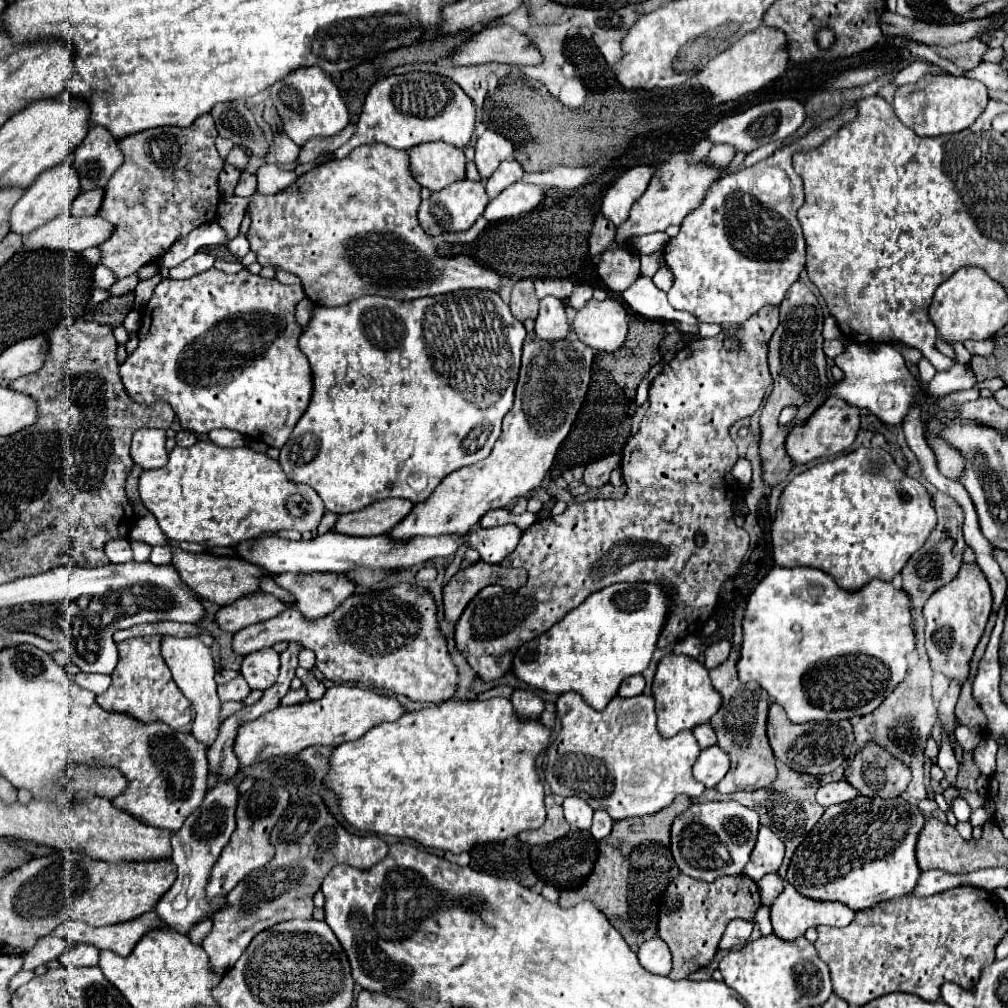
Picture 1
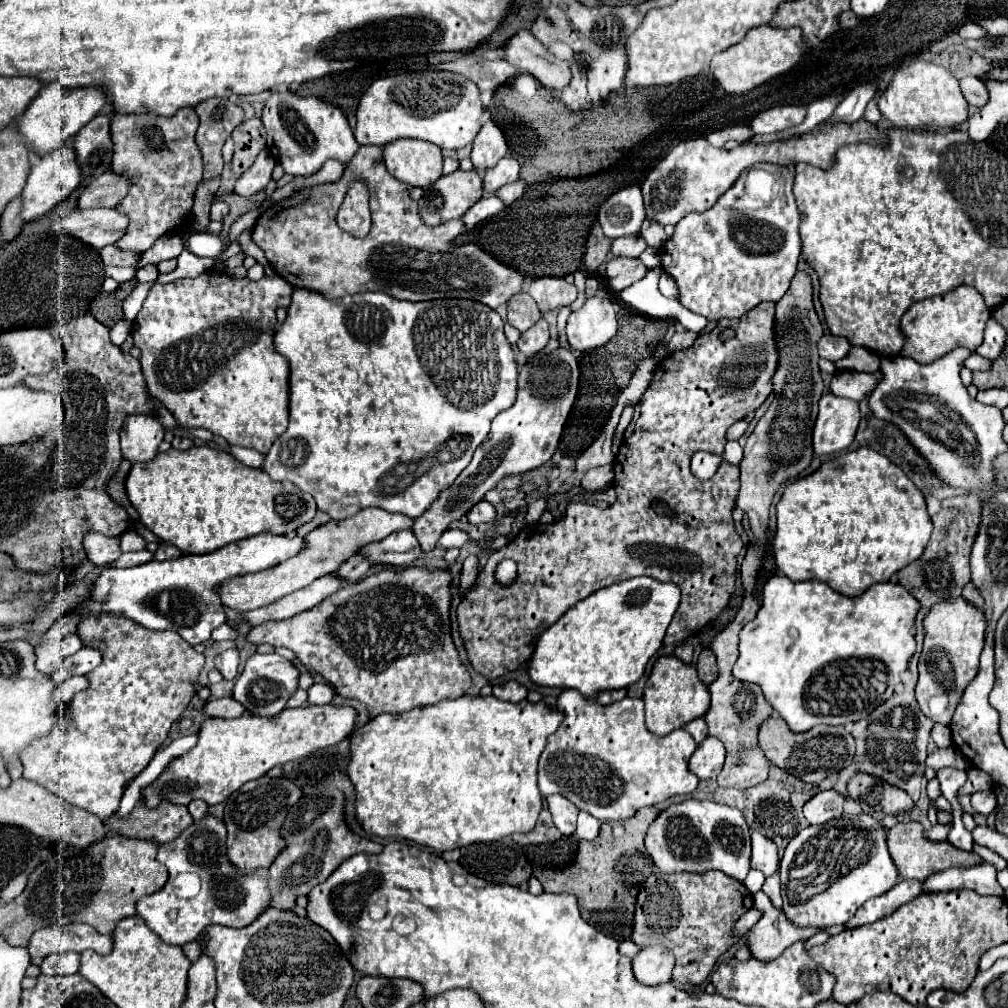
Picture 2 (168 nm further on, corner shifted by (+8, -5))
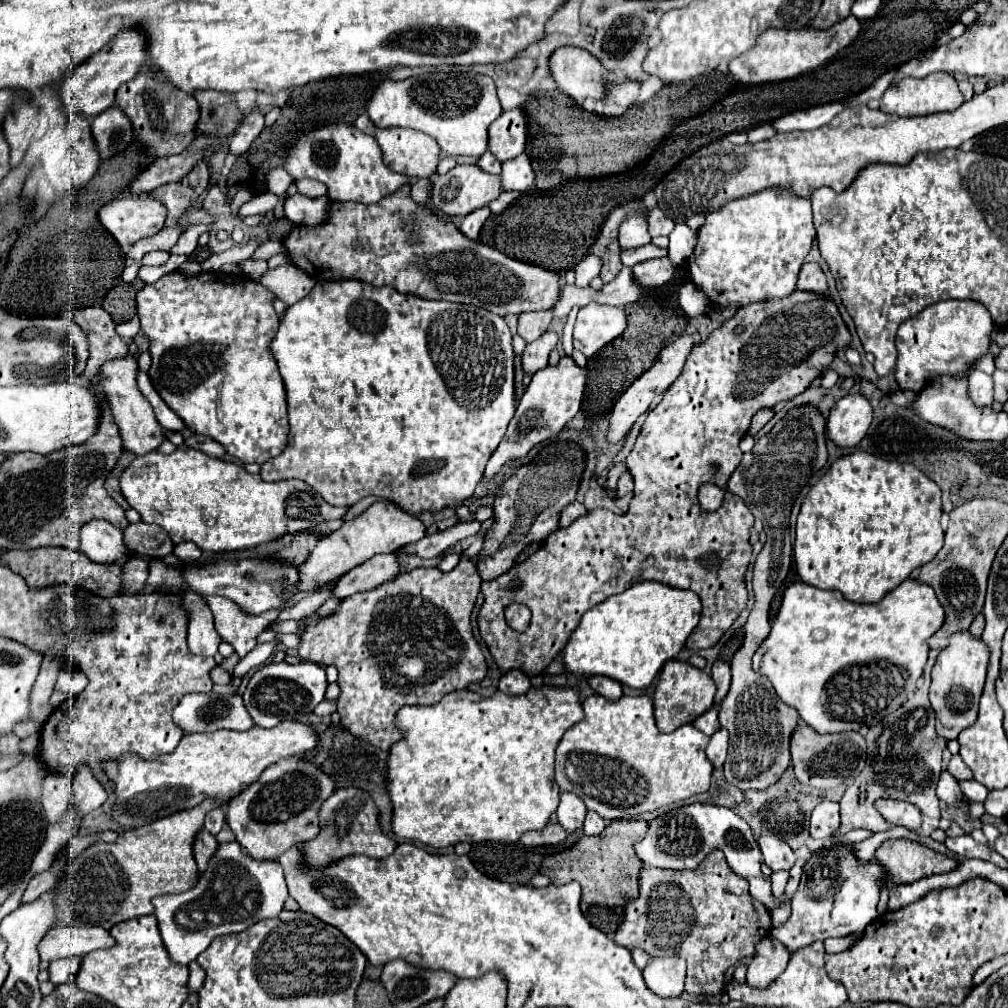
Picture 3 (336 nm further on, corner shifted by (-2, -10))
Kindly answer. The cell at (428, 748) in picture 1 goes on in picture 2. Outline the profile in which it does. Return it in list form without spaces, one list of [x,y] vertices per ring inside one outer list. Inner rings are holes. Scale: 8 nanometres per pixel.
[[[461,696],[457,700],[443,700],[441,704],[413,708],[411,712],[403,712],[403,714],[379,714],[369,724],[357,728],[349,738],[351,754],[347,762],[347,774],[355,786],[355,818],[361,824],[361,828],[371,836],[405,838],[405,840],[417,842],[419,846],[433,848],[435,852],[463,848],[473,842],[495,842],[515,832],[529,832],[535,828],[537,816],[541,812],[541,794],[537,788],[537,760],[543,748],[547,746],[547,738],[559,728],[561,720],[563,716],[555,708],[545,706],[543,702],[531,704],[523,700],[523,702],[511,704],[511,702],[501,702],[495,696],[485,696],[485,698]]]

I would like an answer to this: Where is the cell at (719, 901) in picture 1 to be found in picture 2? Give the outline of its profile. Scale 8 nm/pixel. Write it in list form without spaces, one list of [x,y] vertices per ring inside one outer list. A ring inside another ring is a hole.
[[[655,872],[637,896],[637,916],[631,940],[639,946],[665,946],[675,954],[673,982],[699,986],[713,970],[717,958],[731,946],[733,922],[753,906],[747,888],[723,872],[705,872],[705,876]]]

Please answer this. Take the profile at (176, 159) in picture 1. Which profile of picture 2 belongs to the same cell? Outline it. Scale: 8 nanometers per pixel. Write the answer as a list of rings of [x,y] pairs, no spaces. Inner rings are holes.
[[[183,108],[173,118],[163,116],[111,116],[113,162],[111,172],[131,182],[127,196],[117,204],[117,212],[129,218],[127,232],[117,240],[119,250],[143,254],[155,240],[187,226],[195,188],[203,178],[203,158],[195,142],[199,118],[193,108]]]

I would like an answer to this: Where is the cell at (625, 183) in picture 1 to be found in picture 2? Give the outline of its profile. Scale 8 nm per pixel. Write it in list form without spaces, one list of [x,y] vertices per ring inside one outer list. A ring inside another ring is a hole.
[[[637,184],[621,188],[599,208],[599,224],[607,238],[637,234],[643,220],[645,208],[641,188]]]

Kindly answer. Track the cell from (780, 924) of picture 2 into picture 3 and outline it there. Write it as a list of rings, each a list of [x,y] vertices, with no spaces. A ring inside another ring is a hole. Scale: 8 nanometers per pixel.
[[[773,937],[763,939],[755,959],[747,967],[747,985],[753,989],[767,989],[785,971],[789,957],[791,955],[779,941],[773,941]]]

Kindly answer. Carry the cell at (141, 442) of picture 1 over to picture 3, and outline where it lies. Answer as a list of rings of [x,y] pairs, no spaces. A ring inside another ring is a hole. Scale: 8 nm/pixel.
[[[127,353],[125,357],[103,363],[99,371],[99,385],[103,387],[103,393],[107,397],[111,417],[119,427],[123,447],[133,451],[135,455],[145,455],[147,451],[155,451],[165,441],[165,429],[157,423],[155,413],[149,401],[141,395],[135,377],[137,377],[137,357],[133,353]]]

